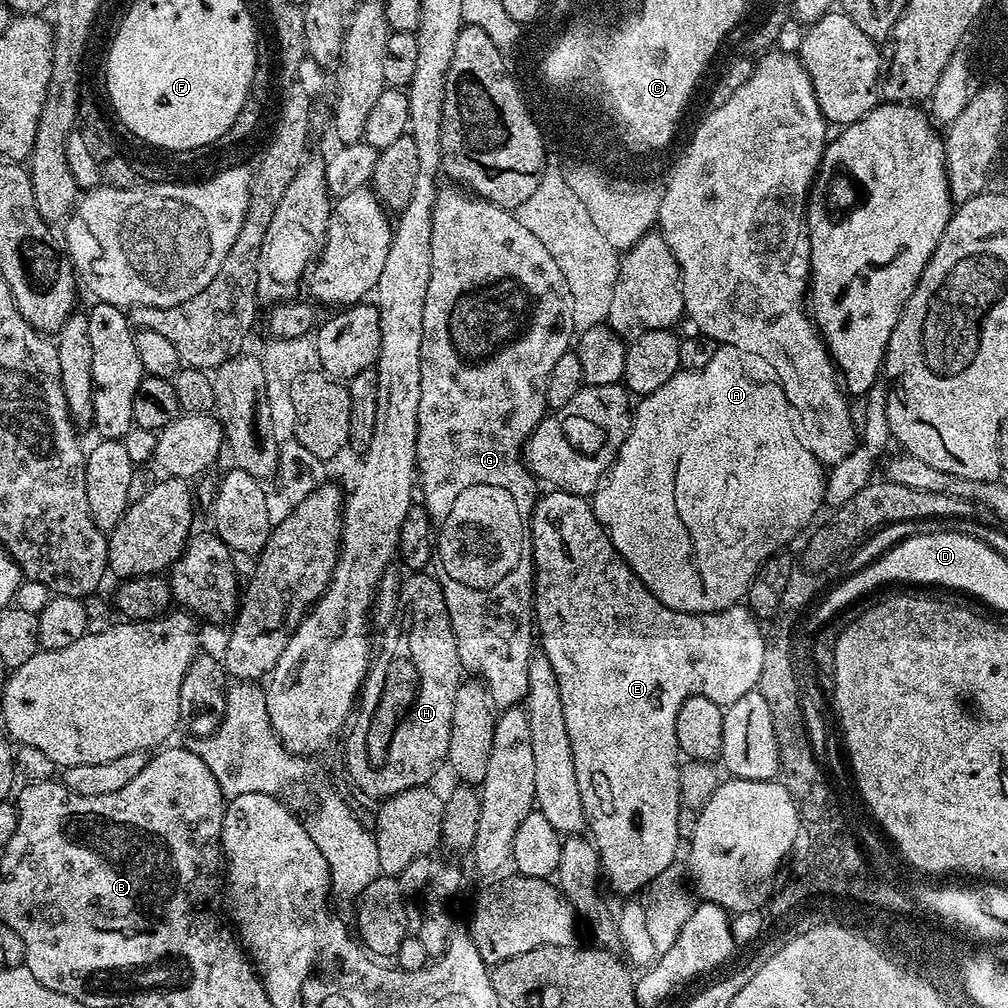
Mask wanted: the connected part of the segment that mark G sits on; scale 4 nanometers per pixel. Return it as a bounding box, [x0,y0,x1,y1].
[416,186,577,710]

